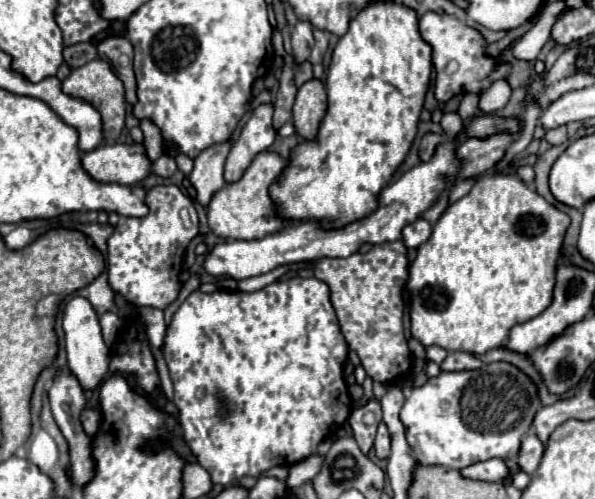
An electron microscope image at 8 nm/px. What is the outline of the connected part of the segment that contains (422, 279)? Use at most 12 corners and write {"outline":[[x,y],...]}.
{"outline":[[483,174],[409,268],[411,336],[485,354],[553,300],[569,216]]}

